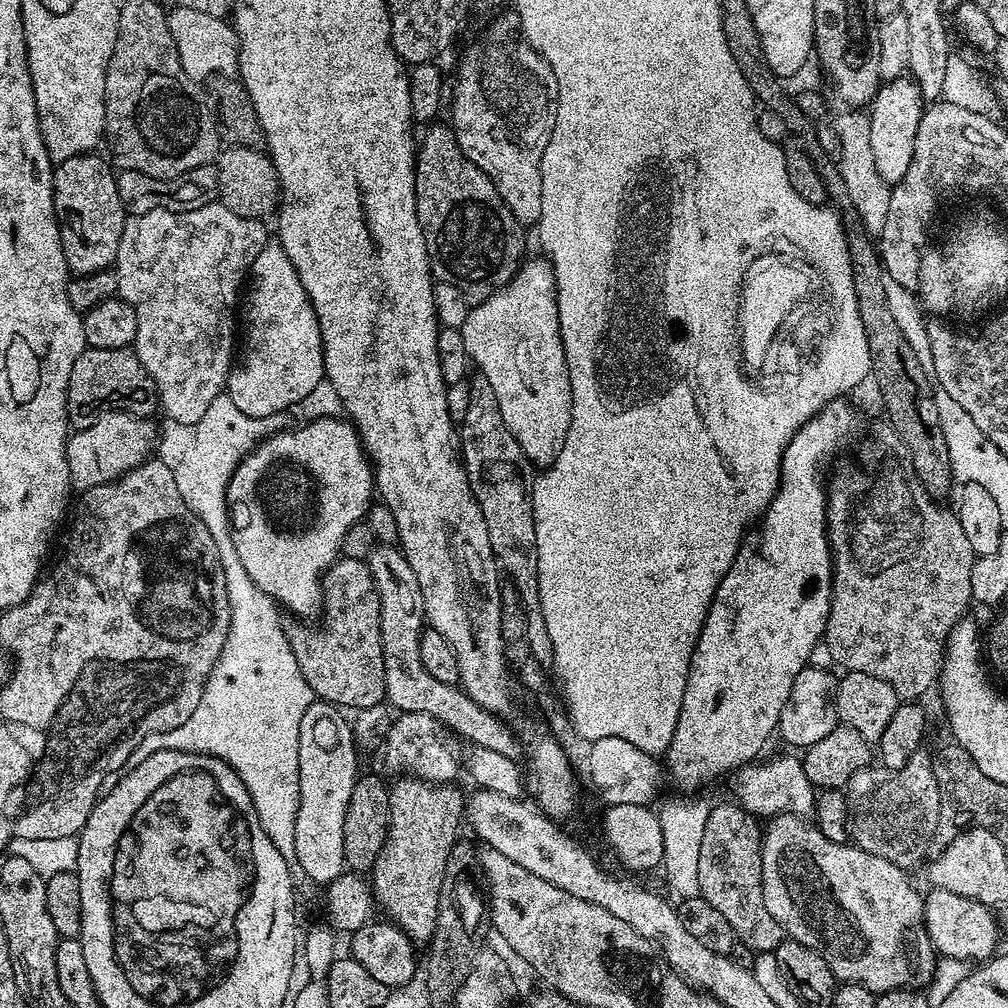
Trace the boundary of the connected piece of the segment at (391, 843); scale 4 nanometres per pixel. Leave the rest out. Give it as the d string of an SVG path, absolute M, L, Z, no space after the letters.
M407 774L401 775L400 780L395 785L391 785L388 797L390 798L390 814L388 815L388 837L386 842L382 846L382 850L378 854L378 858L374 862L374 866L370 869L370 887L372 889L372 895L375 903L385 912L387 919L391 923L396 924L412 939L413 944L417 946L424 946L431 941L434 930L436 929L436 923L438 922L438 898L442 894L442 878L446 874L446 862L450 858L452 853L452 847L458 843L458 837L456 836L460 832L460 824L462 828L462 821L465 819L464 814L464 802L466 799L465 793L460 793L458 789L452 788L451 783L447 784L432 784L428 780L419 780L416 776L409 776Z

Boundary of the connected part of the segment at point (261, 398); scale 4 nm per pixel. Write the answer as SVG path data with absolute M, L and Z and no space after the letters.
M279 242L265 244L262 250L258 250L258 258L254 258L250 279L246 284L246 295L242 300L242 332L243 328L244 345L241 348L239 345L226 388L226 395L234 402L234 406L238 406L242 414L262 420L266 416L287 413L287 408L295 404L296 407L303 405L306 394L312 393L314 386L325 379L324 347L316 311L306 294L306 286L302 286L298 270L294 270L294 262L290 262L290 254L286 254Z

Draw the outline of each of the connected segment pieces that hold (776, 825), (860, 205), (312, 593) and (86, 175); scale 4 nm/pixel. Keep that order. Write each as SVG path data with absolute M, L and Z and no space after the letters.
M785 812L780 816L771 817L762 828L762 894L766 902L766 910L784 927L785 933L791 939L802 942L802 946L810 946L830 966L830 970L835 974L837 981L845 984L861 984L877 994L882 992L892 992L895 988L910 988L913 990L923 989L932 981L938 961L938 953L932 947L928 932L924 929L924 896L916 893L914 885L908 881L909 873L905 869L895 865L894 862L885 858L875 857L874 854L866 853L857 846L848 842L831 840L826 838L816 829L815 823L809 822L803 816L791 816Z
M848 110L845 116L834 120L834 127L840 136L840 180L844 183L844 192L856 211L855 219L859 221L865 232L879 234L886 222L886 213L890 211L891 187L878 174L878 166L874 166L874 154L870 150L870 122L868 112L864 110Z
M320 414L309 424L304 424L301 428L285 427L275 434L269 434L256 445L255 449L248 453L240 465L234 470L234 474L228 480L228 521L232 524L232 541L234 550L238 550L238 558L242 558L242 566L246 566L246 574L260 587L273 601L285 604L289 608L289 613L300 618L312 618L321 611L322 608L322 577L329 564L341 555L341 544L343 536L350 526L365 519L365 513L374 500L374 469L368 459L364 445L360 443L360 433L356 431L356 425L347 418L341 420L332 414Z
M84 152L55 165L52 178L54 210L60 224L60 241L72 276L111 269L116 262L126 213L118 198L116 172L107 159Z

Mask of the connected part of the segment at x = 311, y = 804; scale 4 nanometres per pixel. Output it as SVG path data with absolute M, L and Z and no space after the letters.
M314 702L302 714L302 722L298 726L298 786L300 801L298 814L294 818L294 861L295 867L304 871L308 880L313 880L319 886L327 886L331 880L338 878L346 871L344 863L344 819L346 806L350 802L350 790L354 790L358 779L356 772L357 749L354 747L352 725L344 720L320 720L330 711L324 702Z

